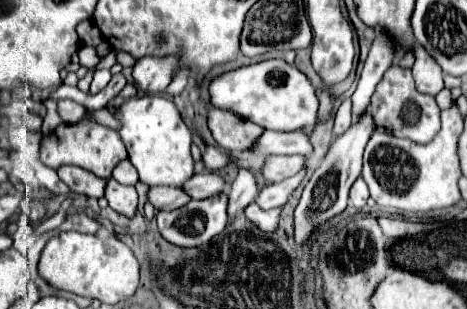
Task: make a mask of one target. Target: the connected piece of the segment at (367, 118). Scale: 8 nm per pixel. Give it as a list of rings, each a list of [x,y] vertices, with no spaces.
[[[366,111],[358,119],[352,121],[352,125],[350,125],[350,129],[346,133],[342,133],[342,135],[332,139],[324,161],[312,173],[310,181],[306,183],[306,187],[302,191],[300,203],[298,203],[296,211],[294,211],[294,221],[296,221],[294,239],[296,239],[298,245],[304,245],[308,241],[310,233],[320,223],[332,219],[334,215],[338,215],[338,213],[342,213],[346,209],[348,191],[350,191],[352,183],[360,177],[360,171],[362,171],[362,153],[364,153],[364,147],[366,147],[366,143],[370,139],[372,131],[374,131],[374,119],[372,119],[370,111]]]

